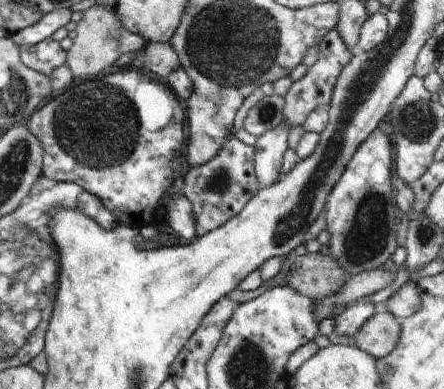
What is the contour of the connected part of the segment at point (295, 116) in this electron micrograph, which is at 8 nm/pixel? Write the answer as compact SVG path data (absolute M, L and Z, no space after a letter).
M336 29L324 35L318 45L318 61L312 67L308 67L306 75L296 83L292 83L288 93L286 93L284 118L288 127L302 126L310 111L314 111L316 107L329 106L336 81L352 57L350 49L346 47L346 43L342 41L342 37Z

